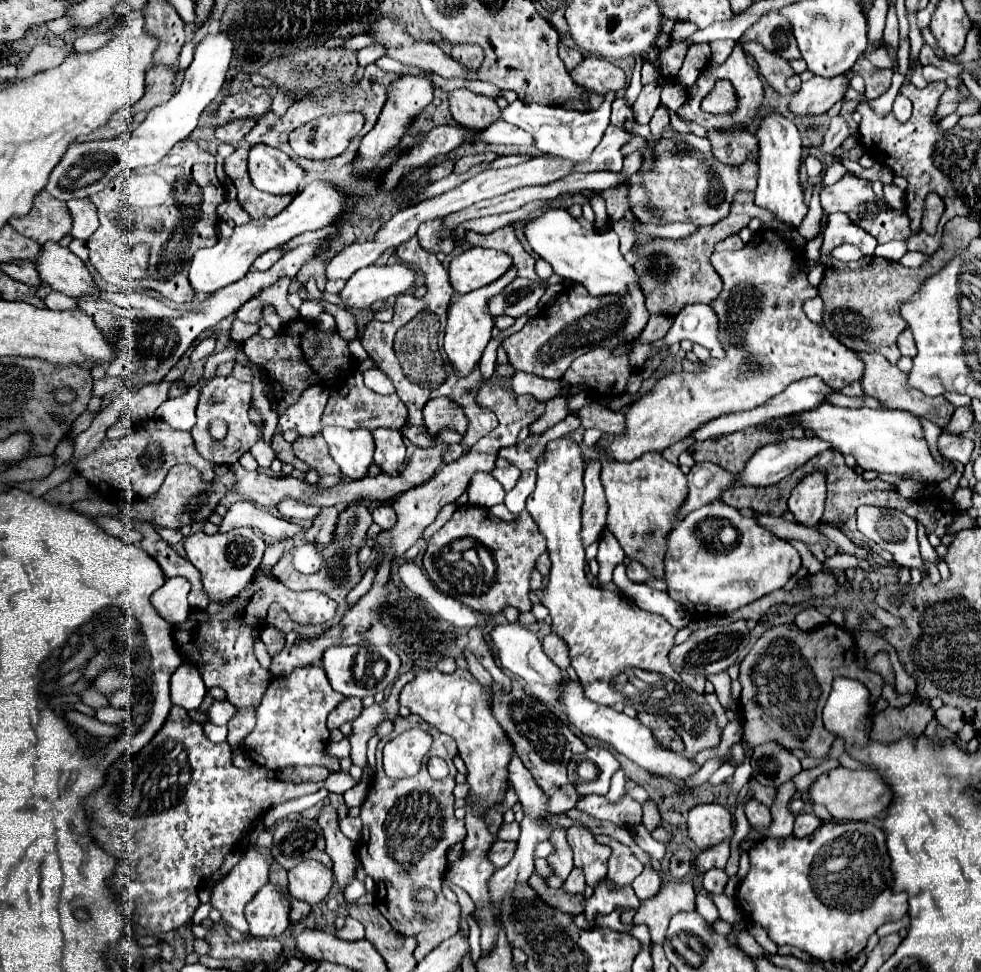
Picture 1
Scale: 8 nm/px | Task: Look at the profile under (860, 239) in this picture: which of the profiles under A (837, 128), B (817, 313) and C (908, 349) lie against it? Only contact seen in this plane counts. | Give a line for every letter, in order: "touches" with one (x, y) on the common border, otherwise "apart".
A: apart
B: apart
C: apart

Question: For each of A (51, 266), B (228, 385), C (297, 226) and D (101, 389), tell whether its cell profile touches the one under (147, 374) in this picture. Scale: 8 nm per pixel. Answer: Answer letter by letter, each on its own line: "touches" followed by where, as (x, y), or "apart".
A: touches (86, 293)
B: apart
C: touches (230, 283)
D: touches (117, 377)

